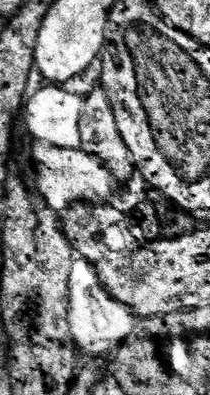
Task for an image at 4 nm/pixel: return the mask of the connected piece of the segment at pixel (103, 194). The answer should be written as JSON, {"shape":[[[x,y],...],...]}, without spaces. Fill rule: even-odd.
{"shape":[[[34,142],[33,167],[37,170],[35,190],[47,201],[52,211],[64,213],[77,203],[99,203],[109,201],[113,195],[115,180],[95,157],[91,157],[80,147],[75,149],[59,149],[55,145]]]}

